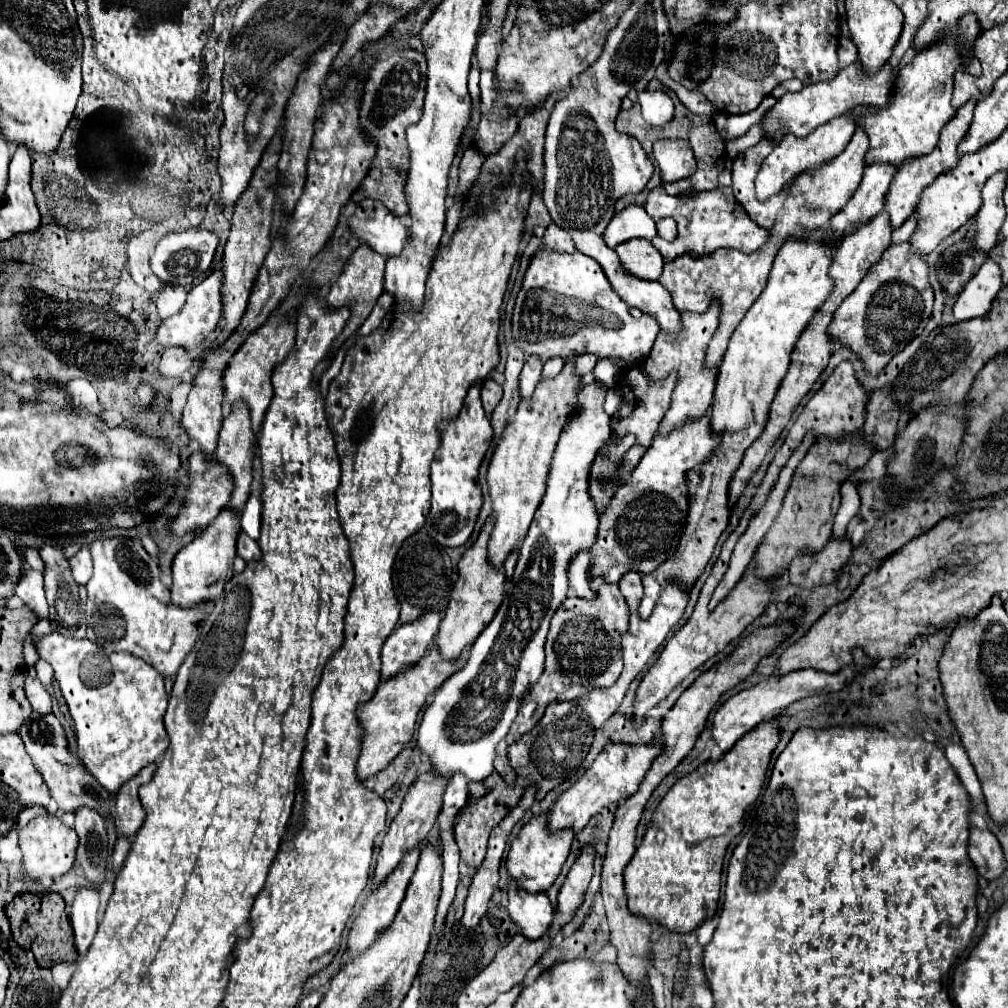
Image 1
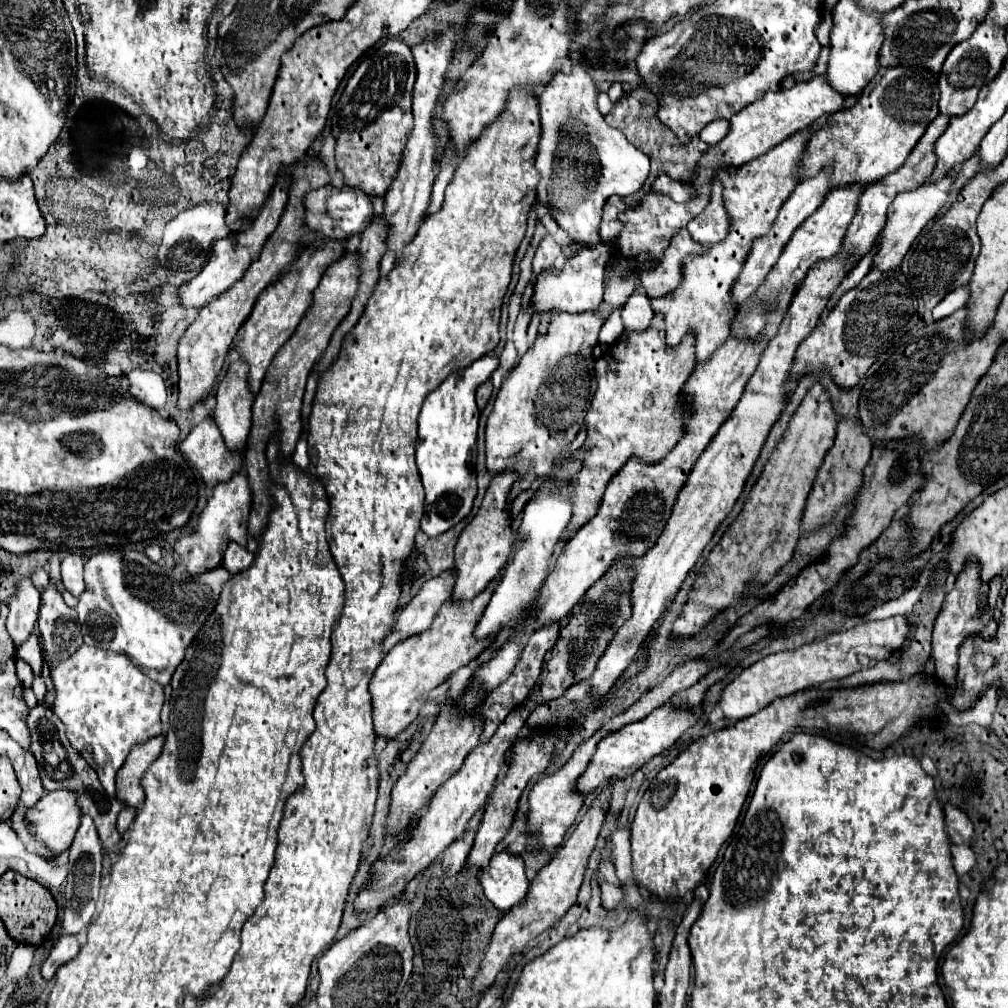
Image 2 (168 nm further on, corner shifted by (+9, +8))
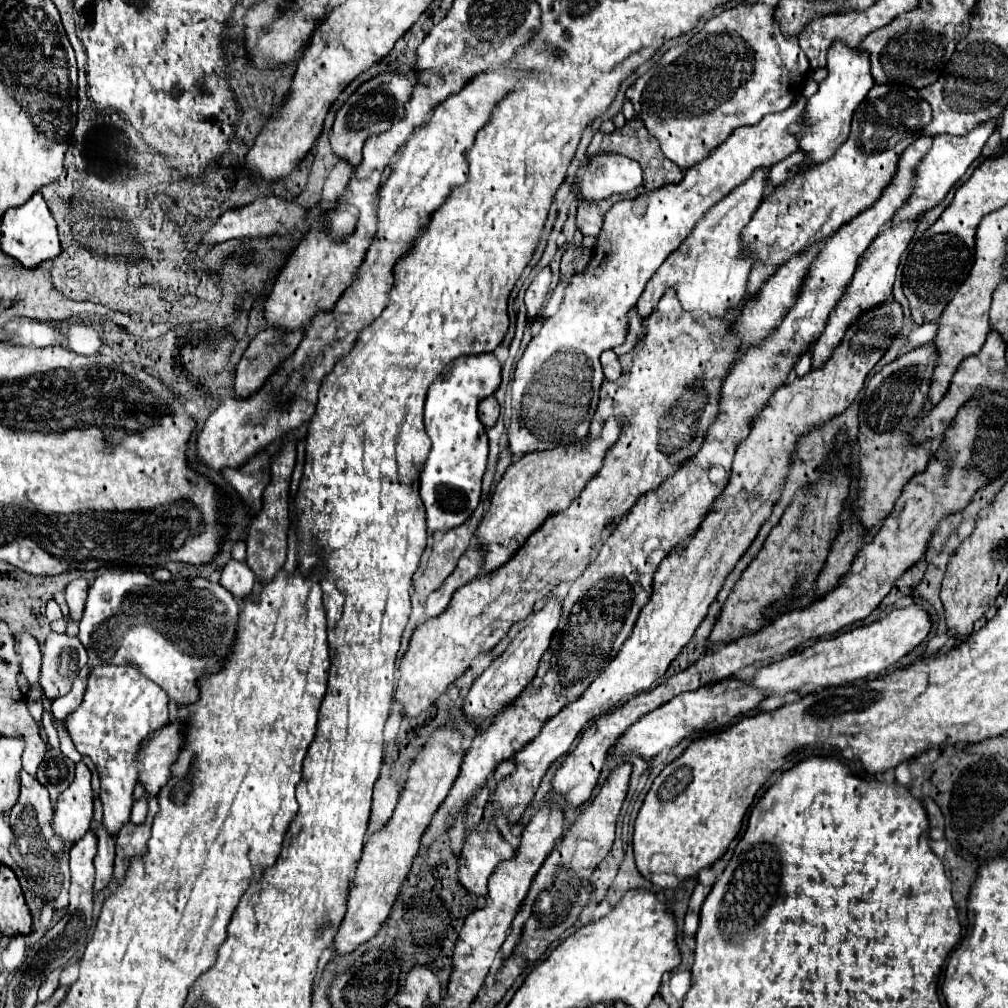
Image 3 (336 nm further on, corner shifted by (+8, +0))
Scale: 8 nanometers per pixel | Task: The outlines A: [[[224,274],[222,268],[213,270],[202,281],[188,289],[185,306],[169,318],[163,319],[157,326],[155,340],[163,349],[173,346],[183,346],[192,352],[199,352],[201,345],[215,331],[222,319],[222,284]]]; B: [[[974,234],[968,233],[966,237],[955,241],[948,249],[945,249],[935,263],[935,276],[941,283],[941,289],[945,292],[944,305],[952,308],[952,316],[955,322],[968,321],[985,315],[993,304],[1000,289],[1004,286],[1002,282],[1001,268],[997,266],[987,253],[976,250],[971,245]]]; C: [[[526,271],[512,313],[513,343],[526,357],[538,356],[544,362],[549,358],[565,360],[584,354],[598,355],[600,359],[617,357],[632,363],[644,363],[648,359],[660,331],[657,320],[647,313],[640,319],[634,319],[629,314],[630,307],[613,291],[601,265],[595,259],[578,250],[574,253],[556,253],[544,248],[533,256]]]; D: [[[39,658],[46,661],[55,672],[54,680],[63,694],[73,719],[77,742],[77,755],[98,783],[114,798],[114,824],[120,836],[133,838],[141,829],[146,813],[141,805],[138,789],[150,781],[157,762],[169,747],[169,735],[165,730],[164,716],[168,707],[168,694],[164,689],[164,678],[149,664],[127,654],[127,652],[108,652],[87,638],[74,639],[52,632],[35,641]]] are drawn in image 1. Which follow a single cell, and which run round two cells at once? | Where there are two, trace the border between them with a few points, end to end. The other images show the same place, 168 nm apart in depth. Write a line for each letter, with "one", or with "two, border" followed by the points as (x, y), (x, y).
A: one
B: two, border (987, 257), (958, 293), (951, 305), (952, 307)
C: one
D: two, border (156, 763), (154, 761), (149, 762), (143, 766), (118, 789), (113, 797)

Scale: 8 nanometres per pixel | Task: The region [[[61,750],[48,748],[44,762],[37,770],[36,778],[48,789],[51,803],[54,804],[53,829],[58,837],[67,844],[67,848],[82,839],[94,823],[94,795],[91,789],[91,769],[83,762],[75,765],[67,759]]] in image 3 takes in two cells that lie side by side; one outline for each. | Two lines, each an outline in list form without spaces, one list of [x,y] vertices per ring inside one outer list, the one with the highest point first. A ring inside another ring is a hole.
[[[49,747],[36,775],[38,781],[48,789],[52,804],[56,804],[59,795],[66,791],[74,780],[76,765],[61,752]]]
[[[83,762],[77,763],[74,780],[54,804],[53,829],[67,848],[82,839],[94,823],[91,779],[91,769]]]

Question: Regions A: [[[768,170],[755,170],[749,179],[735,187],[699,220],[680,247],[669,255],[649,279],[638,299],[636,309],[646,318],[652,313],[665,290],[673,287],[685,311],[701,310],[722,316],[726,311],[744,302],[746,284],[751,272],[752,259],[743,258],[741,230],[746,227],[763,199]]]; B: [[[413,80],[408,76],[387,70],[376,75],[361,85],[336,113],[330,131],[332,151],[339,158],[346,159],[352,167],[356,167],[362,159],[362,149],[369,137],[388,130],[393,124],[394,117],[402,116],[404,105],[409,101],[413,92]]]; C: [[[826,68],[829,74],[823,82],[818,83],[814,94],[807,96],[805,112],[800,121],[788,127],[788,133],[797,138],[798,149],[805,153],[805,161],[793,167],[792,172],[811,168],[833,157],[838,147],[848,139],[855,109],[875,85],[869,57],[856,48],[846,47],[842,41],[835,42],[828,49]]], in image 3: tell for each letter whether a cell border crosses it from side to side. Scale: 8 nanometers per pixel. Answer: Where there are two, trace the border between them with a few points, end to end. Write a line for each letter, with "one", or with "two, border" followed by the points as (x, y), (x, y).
A: one
B: one
C: one

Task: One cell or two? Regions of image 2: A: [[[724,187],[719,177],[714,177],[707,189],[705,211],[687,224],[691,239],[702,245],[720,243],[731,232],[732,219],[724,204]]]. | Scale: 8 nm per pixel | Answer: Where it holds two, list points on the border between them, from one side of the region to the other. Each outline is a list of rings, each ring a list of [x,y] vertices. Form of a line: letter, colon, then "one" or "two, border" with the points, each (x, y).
A: one

